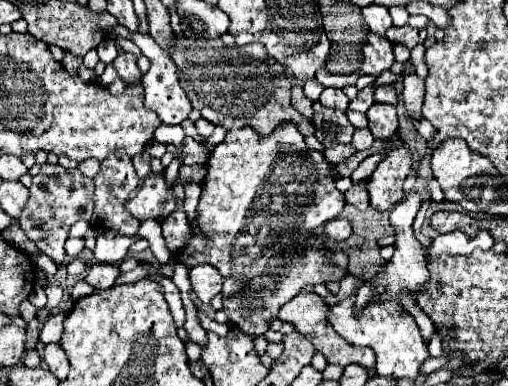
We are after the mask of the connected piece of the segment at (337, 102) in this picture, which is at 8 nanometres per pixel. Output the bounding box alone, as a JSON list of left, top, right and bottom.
[319,88,349,110]

